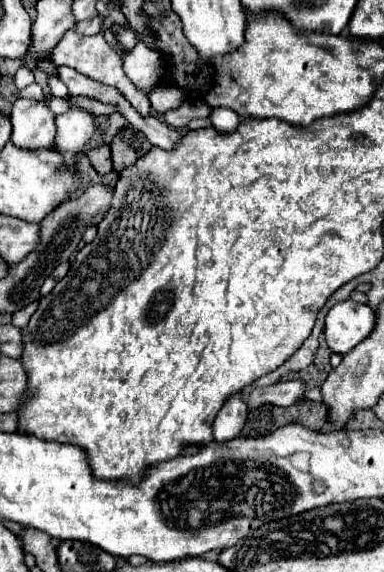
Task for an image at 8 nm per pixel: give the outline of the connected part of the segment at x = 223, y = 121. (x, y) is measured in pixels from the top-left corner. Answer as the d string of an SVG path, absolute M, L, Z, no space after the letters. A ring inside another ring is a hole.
M216 107L214 113L210 115L210 121L214 123L216 131L220 133L234 133L240 125L240 117L226 107Z

